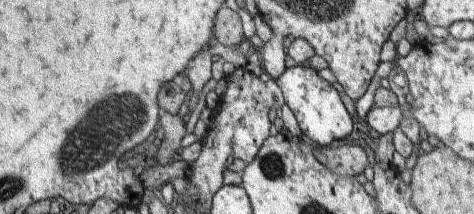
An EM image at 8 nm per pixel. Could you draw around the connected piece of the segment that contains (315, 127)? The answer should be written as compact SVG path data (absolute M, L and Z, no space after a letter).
M303 65L286 68L281 77L276 79L276 84L280 89L280 100L291 108L303 133L311 141L324 147L331 145L333 141L347 139L353 131L353 119L337 89L317 72L314 68Z

